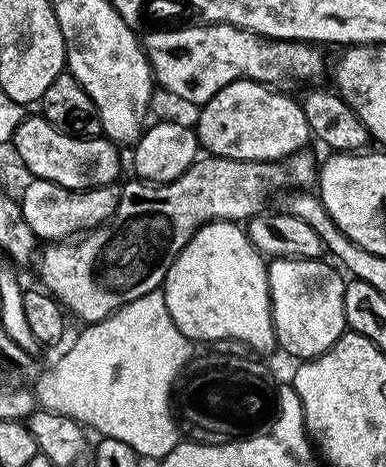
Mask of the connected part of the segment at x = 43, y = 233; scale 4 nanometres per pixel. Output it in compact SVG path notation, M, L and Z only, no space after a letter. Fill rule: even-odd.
M35 179L19 194L18 203L22 218L26 218L26 226L34 230L37 241L59 242L105 224L114 214L119 197L120 188L116 184L79 189L58 186L49 180Z

